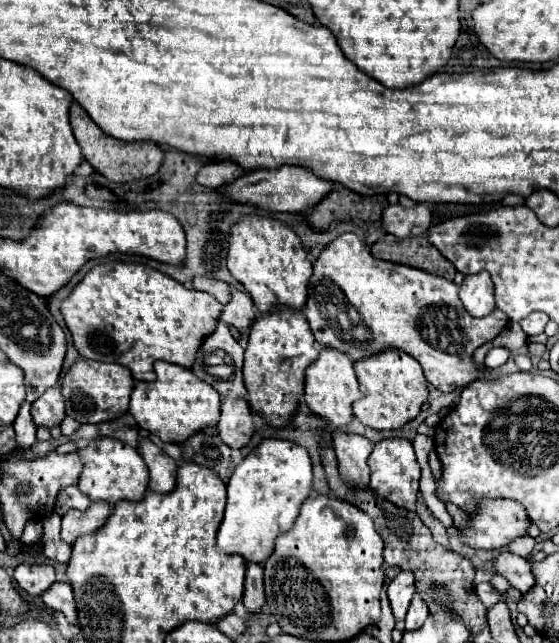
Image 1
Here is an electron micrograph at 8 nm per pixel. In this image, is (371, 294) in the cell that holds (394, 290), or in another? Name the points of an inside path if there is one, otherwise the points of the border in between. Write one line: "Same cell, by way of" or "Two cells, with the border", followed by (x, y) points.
Same cell, by way of (371, 296)

